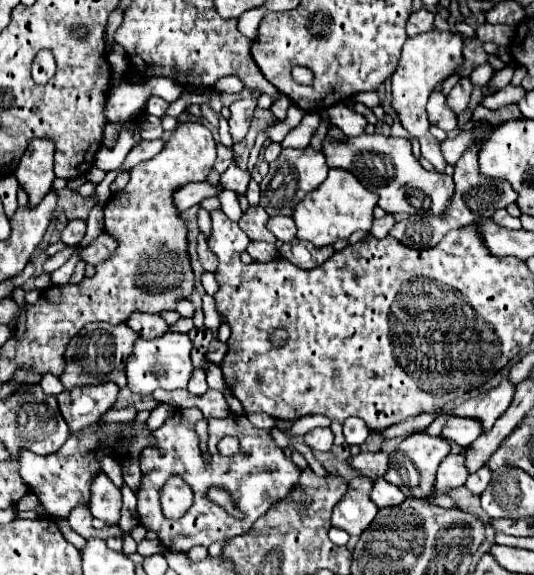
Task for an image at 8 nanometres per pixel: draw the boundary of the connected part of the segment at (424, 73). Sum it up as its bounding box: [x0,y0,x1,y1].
[392,30,474,172]

